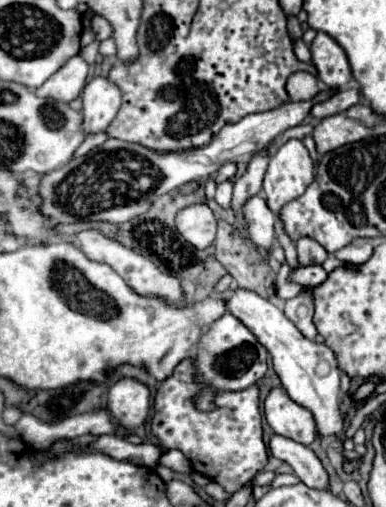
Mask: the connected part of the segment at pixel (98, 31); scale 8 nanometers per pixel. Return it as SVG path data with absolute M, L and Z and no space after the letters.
M95 16L95 18L91 20L91 28L93 28L93 32L95 32L95 40L99 40L99 42L111 36L111 26L109 26L103 18L99 18L99 16Z

